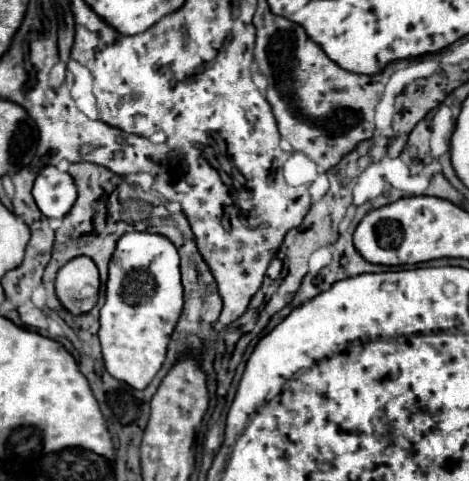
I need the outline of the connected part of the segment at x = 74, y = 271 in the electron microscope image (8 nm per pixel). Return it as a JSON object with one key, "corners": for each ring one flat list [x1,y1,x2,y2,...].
{"corners":[[85,255,65,263,57,271,55,291,61,305,71,315,87,313,99,297,99,273,95,263]]}

